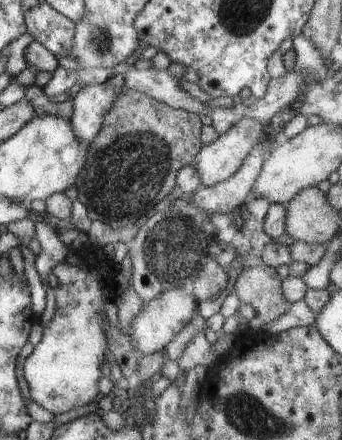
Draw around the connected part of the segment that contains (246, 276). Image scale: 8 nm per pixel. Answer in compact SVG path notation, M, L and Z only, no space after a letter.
M247 267L234 284L241 303L250 304L258 314L258 322L270 322L284 314L292 304L283 295L283 279L274 267Z

